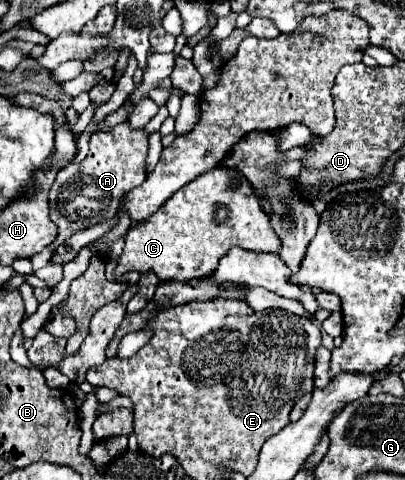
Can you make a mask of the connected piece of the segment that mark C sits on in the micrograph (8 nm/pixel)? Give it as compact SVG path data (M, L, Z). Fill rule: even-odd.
M216 166L180 188L144 224L128 230L114 278L118 280L118 274L134 270L138 274L154 272L160 282L190 282L206 278L216 270L218 260L234 246L278 254L282 244L248 180L238 170Z

